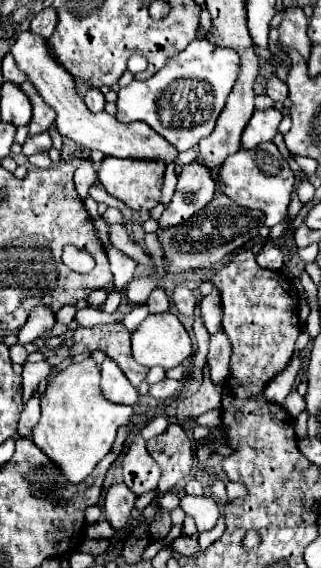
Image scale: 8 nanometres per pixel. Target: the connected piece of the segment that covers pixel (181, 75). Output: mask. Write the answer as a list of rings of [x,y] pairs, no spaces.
[[[206,37],[204,39],[194,39],[180,55],[172,57],[164,69],[160,69],[154,77],[146,81],[132,81],[130,85],[122,87],[118,91],[118,101],[116,101],[116,119],[120,123],[132,123],[132,121],[144,121],[148,123],[158,135],[162,135],[170,145],[174,145],[178,151],[188,151],[190,147],[196,147],[198,141],[206,135],[212,133],[214,123],[224,109],[226,97],[230,95],[234,81],[240,71],[240,59],[236,51],[232,49],[222,49],[212,45]]]

